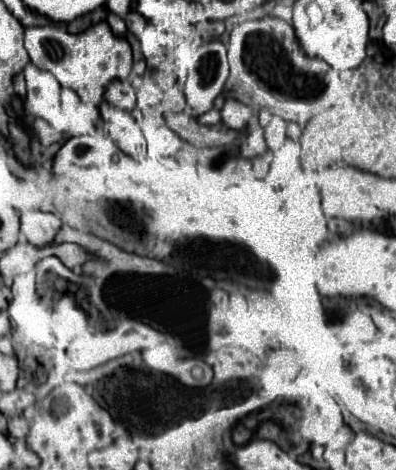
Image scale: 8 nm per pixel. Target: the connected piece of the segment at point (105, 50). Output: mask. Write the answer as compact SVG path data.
M105 21L91 25L77 35L67 33L63 27L25 29L25 47L33 65L43 71L49 71L51 75L55 75L61 87L73 89L81 99L91 103L101 103L107 85L117 79L127 81L133 69L133 51L129 41L125 37L115 35Z

